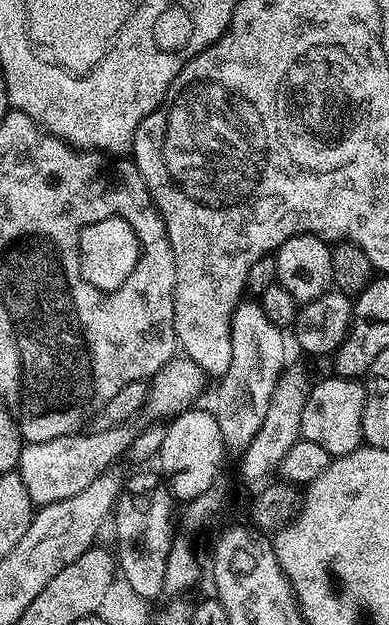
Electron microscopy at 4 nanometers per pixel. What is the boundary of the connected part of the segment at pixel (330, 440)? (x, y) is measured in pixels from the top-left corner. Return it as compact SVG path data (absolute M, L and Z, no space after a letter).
M334 374L328 376L328 380L316 379L312 383L309 398L305 398L305 410L301 410L299 435L309 442L317 442L321 450L334 458L357 450L364 443L363 415L367 385L359 378Z

